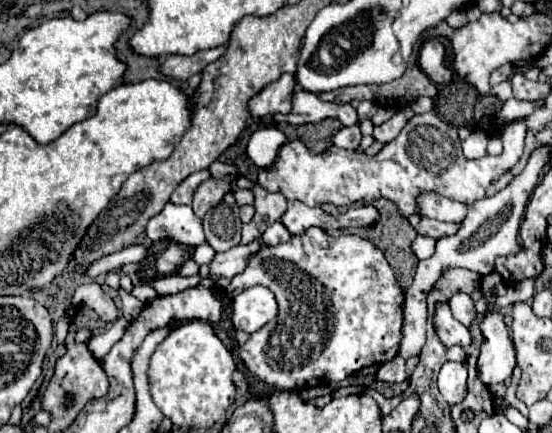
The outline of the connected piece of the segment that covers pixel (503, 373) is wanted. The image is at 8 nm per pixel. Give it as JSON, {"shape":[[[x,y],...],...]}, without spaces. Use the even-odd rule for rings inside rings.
{"shape":[[[489,312],[479,322],[483,334],[483,346],[477,360],[479,378],[487,386],[505,382],[511,378],[515,368],[515,344],[505,324],[505,316],[499,312]]]}

